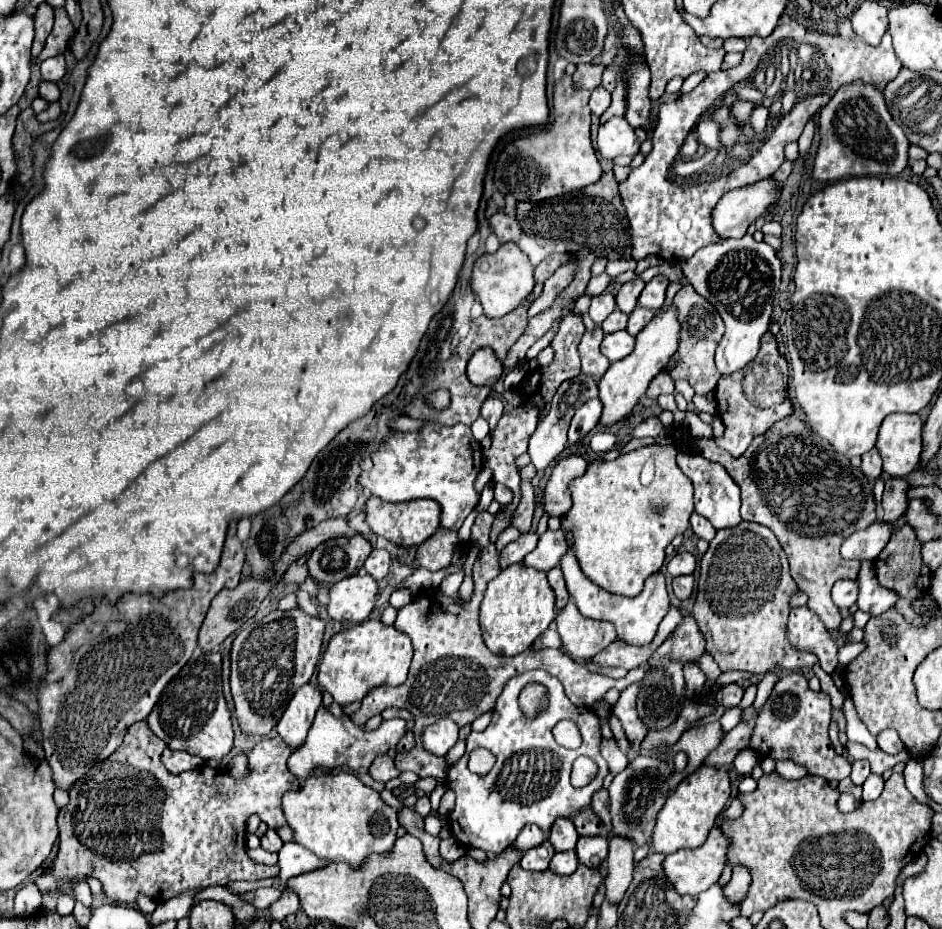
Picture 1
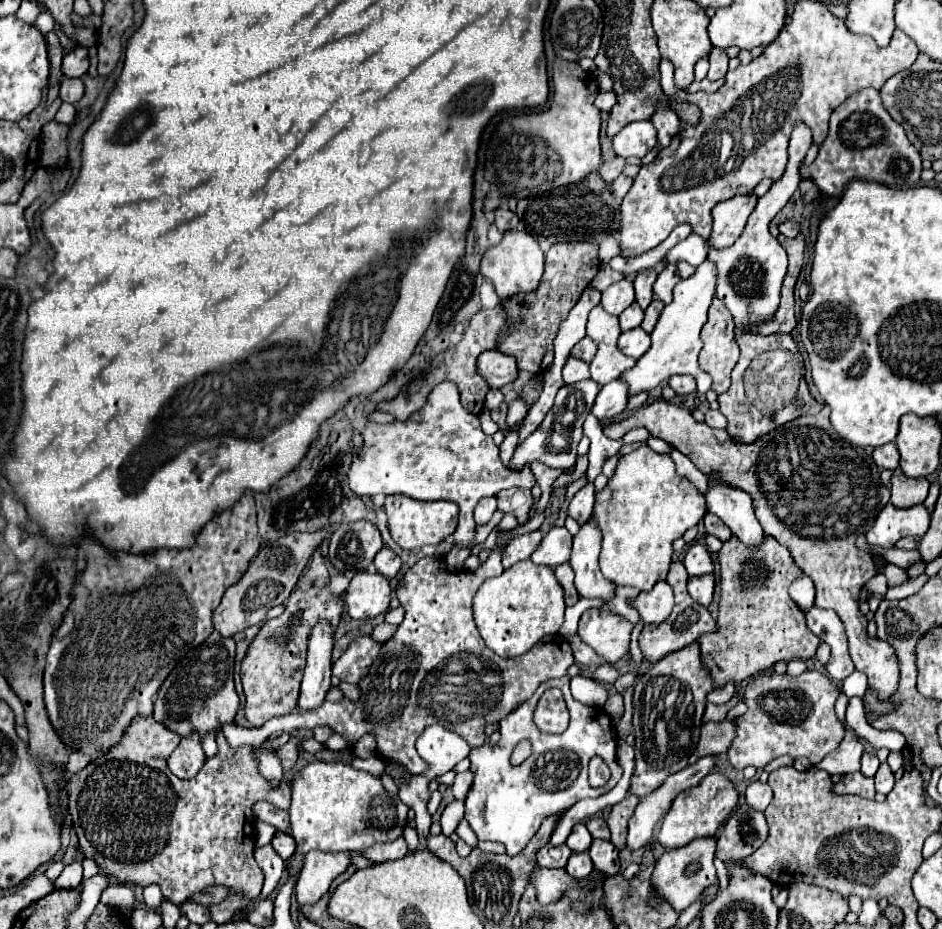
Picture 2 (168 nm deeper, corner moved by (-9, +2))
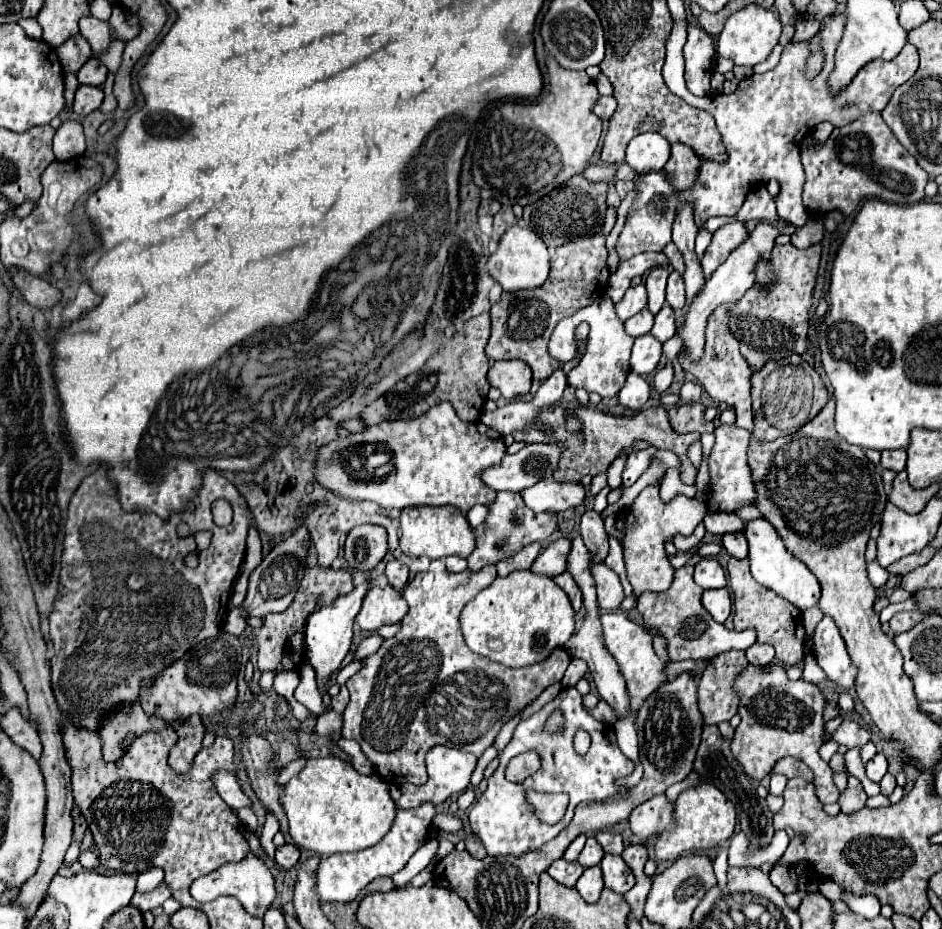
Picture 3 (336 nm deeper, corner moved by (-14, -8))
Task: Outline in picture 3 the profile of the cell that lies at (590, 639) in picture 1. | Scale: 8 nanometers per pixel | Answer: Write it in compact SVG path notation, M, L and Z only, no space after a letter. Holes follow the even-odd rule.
M621 613L601 615L601 627L603 627L605 647L613 655L613 659L619 663L621 675L627 681L629 697L645 701L661 683L667 681L667 677L663 675L663 661L657 657L657 653L653 649L653 637L647 633L645 627L635 625Z

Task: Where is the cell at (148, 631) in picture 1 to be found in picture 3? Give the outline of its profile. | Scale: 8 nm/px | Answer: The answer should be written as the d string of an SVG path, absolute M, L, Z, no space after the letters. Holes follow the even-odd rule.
M103 469L85 477L71 497L61 559L63 589L59 589L55 611L51 611L49 617L49 635L55 649L55 657L51 659L53 695L67 721L97 733L109 711L119 705L135 705L141 699L141 689L147 687L159 671L165 671L197 643L219 633L229 607L233 581L245 559L245 539L253 515L237 487L215 469L203 473L203 489L193 501L193 513L179 513L169 521L161 521L153 513L125 513L117 503ZM221 497L233 507L233 521L227 527L217 527L211 515L211 503ZM181 521L187 523L193 533L207 529L213 533L209 549L199 551L199 565L195 569L185 565L185 557L195 551L195 537L177 537L177 523Z

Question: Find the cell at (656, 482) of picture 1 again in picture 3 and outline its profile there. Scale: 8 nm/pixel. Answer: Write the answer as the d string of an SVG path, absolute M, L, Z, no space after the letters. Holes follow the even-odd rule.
M661 481L655 485L647 485L635 499L635 503L619 513L625 523L625 537L623 537L623 559L627 569L627 579L639 597L645 591L663 593L673 583L673 565L665 553L665 543L673 541L675 535L691 535L695 527L703 521L707 507L695 499L685 495L675 495L671 501L661 501L659 497Z

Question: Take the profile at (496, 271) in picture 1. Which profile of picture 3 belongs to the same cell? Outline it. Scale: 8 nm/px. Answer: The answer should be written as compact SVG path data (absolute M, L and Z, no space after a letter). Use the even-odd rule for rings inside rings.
M513 225L507 235L501 237L499 249L487 261L489 275L503 287L503 291L521 291L541 287L549 277L549 253L545 243L531 231Z

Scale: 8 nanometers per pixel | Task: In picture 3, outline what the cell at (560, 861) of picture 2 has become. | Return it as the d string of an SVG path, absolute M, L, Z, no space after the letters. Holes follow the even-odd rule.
M557 859L557 861L547 869L547 873L549 873L555 881L563 883L565 887L575 887L577 879L579 879L581 873L583 873L583 867L581 867L577 861L567 863L565 859Z

